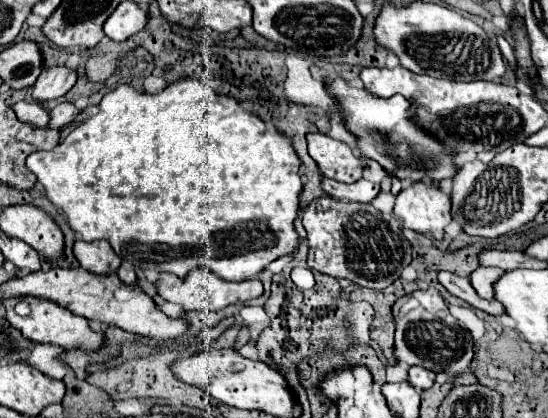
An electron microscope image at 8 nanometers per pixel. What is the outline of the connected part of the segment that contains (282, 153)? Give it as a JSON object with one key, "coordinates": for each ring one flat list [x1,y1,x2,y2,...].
{"coordinates":[[182,79,178,83,168,85,158,95,138,93,132,85,120,85,114,91,106,93,100,101,100,111,78,125,62,143,58,143,50,151,36,151,28,155,26,167,38,177,38,181,44,185,46,197,52,205,56,205,64,215,68,225,74,233,78,233,84,241,96,241,106,239,116,255,120,255,124,261,130,261,134,267,140,269,154,269,158,273,168,271,178,277,186,277,196,267,208,267,224,281,246,281,256,277,268,263,274,259,292,253,298,245,298,233,294,231,294,219,298,211,298,197,302,191,302,177,300,177,300,159,292,149,292,143,288,137,278,133,274,127,266,127,254,113,248,113,238,105,236,99,218,95,208,85,204,85,198,79]]}

